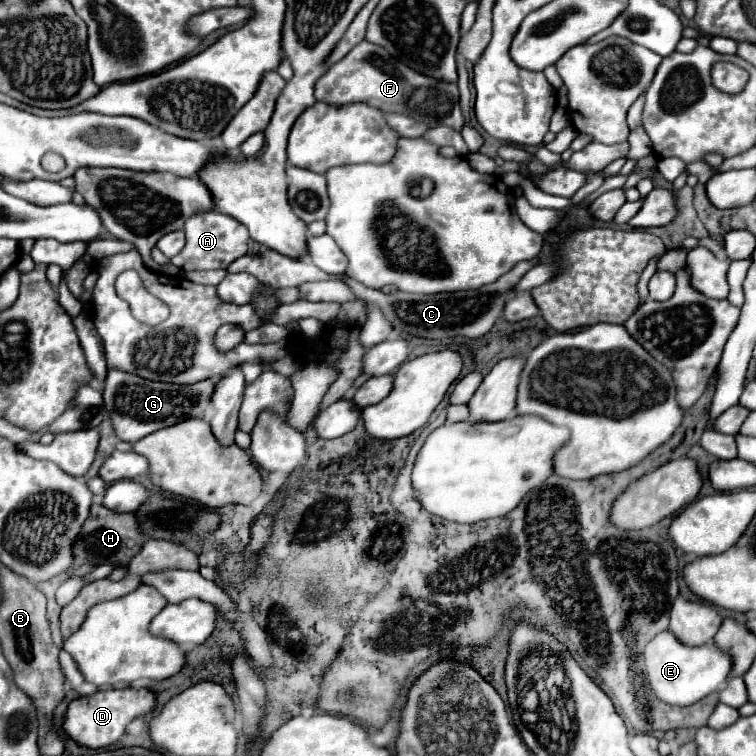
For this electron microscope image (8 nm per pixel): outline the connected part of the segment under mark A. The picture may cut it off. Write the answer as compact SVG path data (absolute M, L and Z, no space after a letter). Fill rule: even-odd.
M202 212L186 220L186 246L170 262L180 270L210 270L210 268L228 268L230 262L248 252L248 230L238 220L224 216L220 212Z

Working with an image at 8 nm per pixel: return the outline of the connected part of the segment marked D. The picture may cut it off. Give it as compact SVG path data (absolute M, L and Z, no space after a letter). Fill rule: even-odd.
M134 688L100 690L100 692L90 694L90 696L76 698L76 700L72 700L68 704L68 710L66 710L64 722L62 722L62 730L78 746L92 748L92 750L106 748L106 746L112 746L124 734L124 728L136 716L148 714L154 708L154 704L156 704L154 694L150 690L146 690L146 688L142 688L142 690L134 690Z

